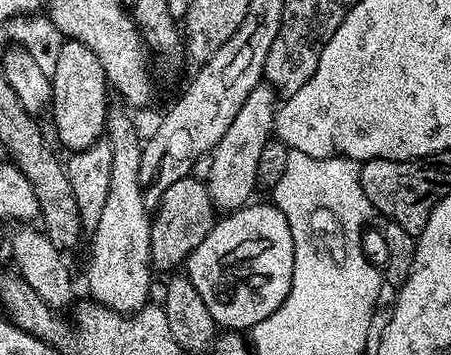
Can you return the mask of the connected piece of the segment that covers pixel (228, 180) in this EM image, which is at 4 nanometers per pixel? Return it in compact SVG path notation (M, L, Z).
M266 84L255 86L245 104L241 104L233 124L229 124L229 132L225 132L214 150L210 151L211 167L205 181L216 211L234 212L252 201L251 193L257 190L257 163L261 160L261 148L272 141L276 109L275 91Z

